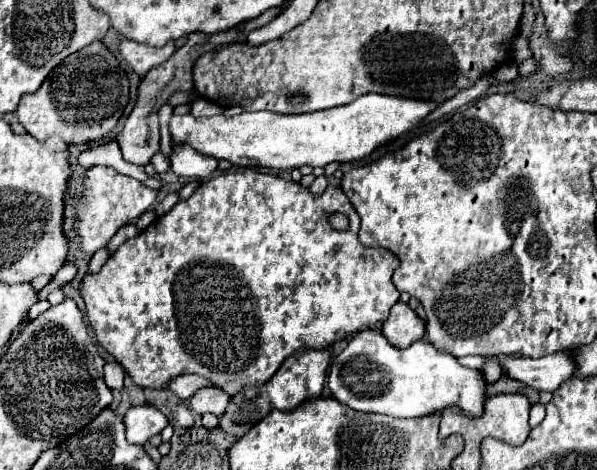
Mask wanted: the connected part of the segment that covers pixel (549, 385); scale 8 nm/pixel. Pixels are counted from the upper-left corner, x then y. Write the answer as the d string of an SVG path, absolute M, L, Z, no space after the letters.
M556 352L550 356L504 356L494 360L502 366L508 378L520 380L532 388L554 392L564 380L574 376L574 358L570 352Z

